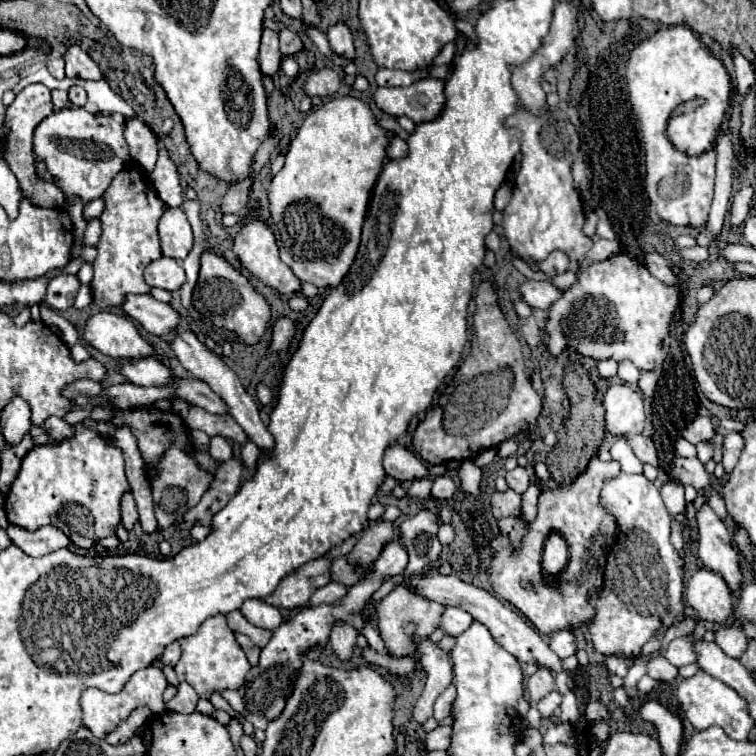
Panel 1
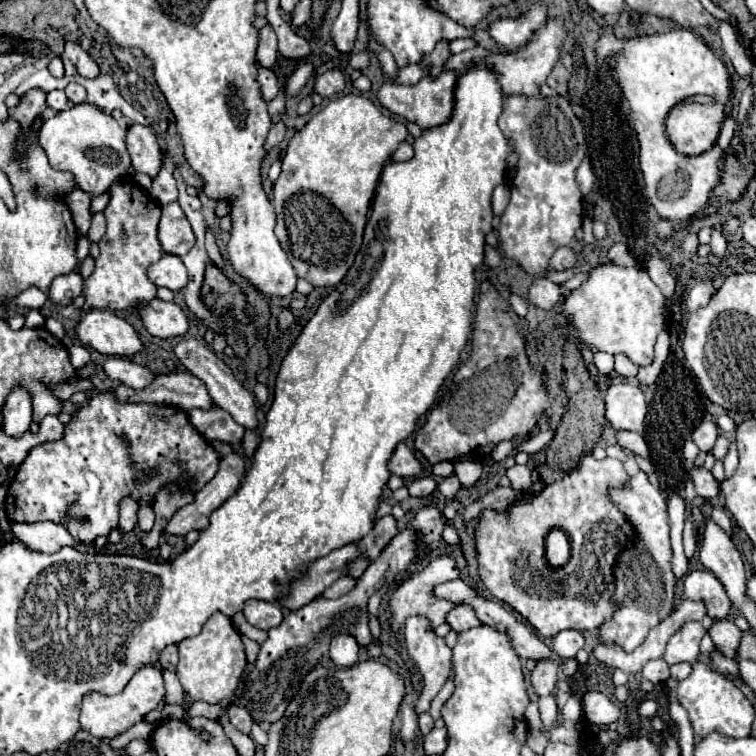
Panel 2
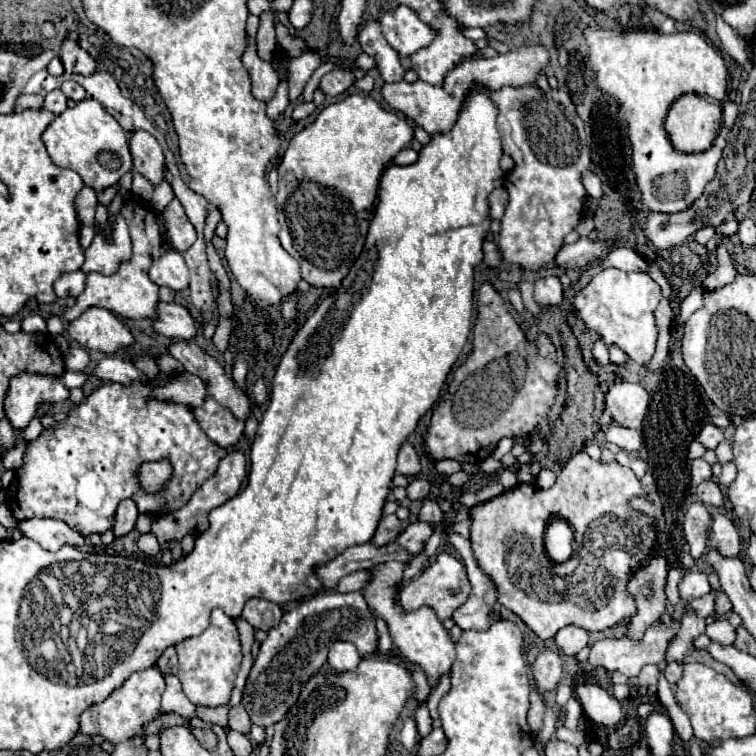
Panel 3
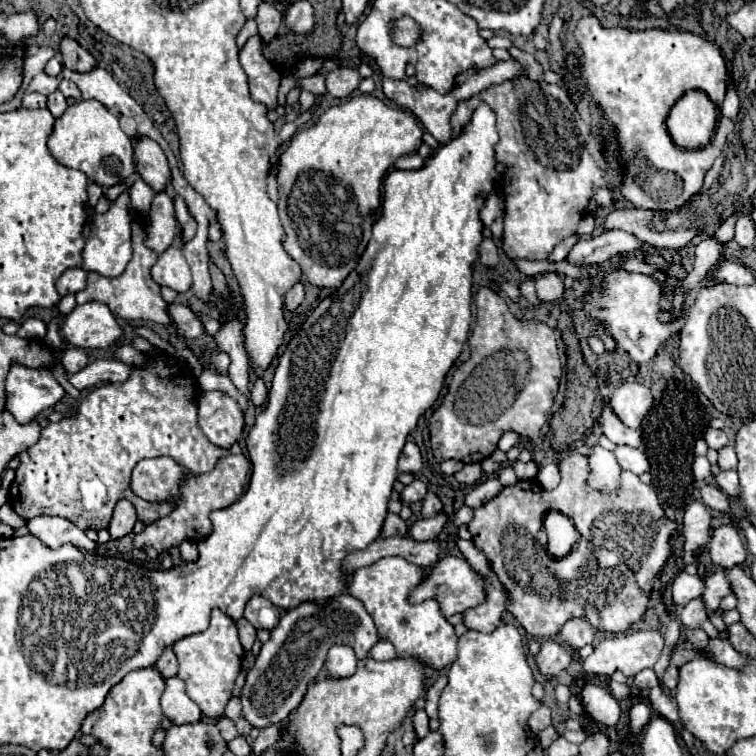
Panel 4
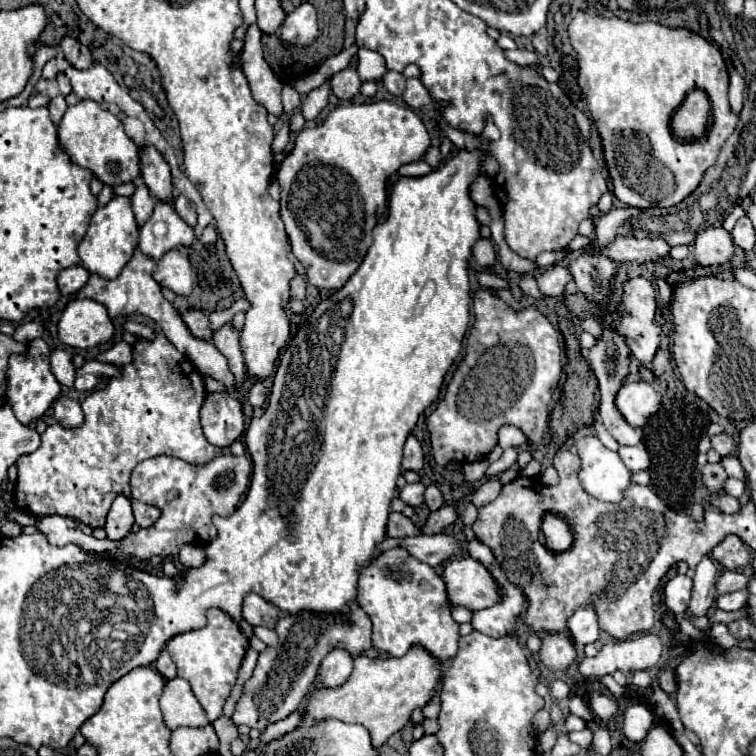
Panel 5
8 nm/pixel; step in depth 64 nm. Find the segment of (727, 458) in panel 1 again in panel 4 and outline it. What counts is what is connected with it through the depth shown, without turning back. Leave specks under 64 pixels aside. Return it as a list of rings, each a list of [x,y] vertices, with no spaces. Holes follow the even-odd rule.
[[[722,472],[718,478],[716,478],[716,484],[718,488],[726,494],[726,496],[740,496],[740,482],[738,482],[738,474],[736,472]]]

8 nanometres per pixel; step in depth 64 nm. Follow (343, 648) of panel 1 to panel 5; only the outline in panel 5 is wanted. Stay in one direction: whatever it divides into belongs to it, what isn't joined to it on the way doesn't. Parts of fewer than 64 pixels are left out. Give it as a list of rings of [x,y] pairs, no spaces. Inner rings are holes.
[[[334,650],[330,652],[320,668],[318,668],[318,676],[320,676],[320,686],[322,688],[338,688],[342,686],[350,674],[352,674],[352,656],[346,650]]]

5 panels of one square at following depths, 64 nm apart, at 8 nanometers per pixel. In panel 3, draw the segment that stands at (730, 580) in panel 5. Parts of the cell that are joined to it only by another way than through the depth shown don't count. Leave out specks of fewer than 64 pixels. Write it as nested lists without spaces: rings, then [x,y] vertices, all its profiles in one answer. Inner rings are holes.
[[[714,572],[708,576],[708,580],[710,580],[712,590],[706,596],[702,596],[702,598],[684,604],[684,610],[686,608],[694,608],[700,616],[712,616],[714,614],[714,602],[716,602],[716,596],[722,592],[722,586],[720,586],[720,580],[718,580],[718,576]]]

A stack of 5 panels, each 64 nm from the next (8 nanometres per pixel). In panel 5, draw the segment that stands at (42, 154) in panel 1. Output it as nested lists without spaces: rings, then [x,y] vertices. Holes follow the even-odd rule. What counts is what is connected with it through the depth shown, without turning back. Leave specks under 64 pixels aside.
[[[80,100],[78,104],[68,106],[62,122],[58,124],[58,134],[60,146],[70,154],[74,164],[88,168],[102,184],[118,186],[140,176],[140,156],[136,144],[124,134],[122,122],[100,104],[94,104],[94,100]]]

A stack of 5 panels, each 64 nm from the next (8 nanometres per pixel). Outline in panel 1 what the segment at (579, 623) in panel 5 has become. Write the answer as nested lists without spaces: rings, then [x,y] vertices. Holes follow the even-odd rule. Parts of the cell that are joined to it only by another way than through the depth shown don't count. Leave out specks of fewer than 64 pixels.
[[[560,630],[560,632],[552,634],[552,638],[550,638],[550,648],[552,648],[560,658],[568,658],[568,656],[576,654],[576,650],[578,650],[578,638],[574,636],[572,630]]]

